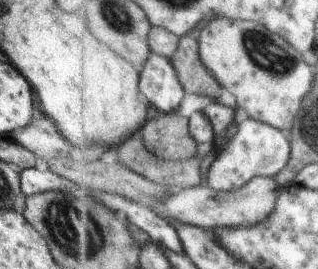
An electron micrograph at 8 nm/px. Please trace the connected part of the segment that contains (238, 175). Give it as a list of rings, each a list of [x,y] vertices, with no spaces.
[[[240,115],[238,121],[227,133],[227,138],[207,170],[204,182],[207,187],[221,191],[240,189],[256,175],[274,177],[290,161],[292,149],[290,149],[289,133],[272,127],[268,123]]]

